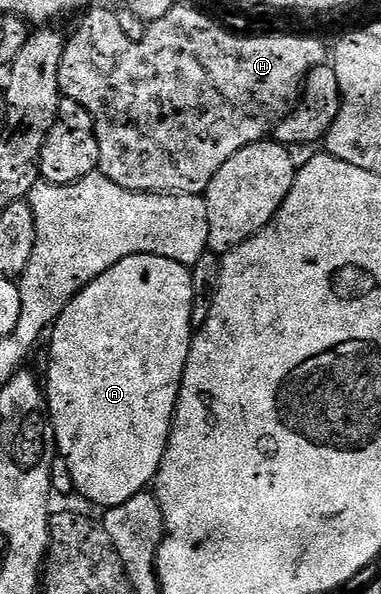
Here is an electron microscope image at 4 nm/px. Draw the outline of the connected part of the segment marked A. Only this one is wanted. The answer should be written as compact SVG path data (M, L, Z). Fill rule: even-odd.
M130 255L130 259L122 259L122 263L114 263L110 271L102 271L98 279L85 285L80 294L62 311L62 315L51 326L52 346L48 349L48 381L46 377L46 396L48 412L52 425L56 429L56 448L64 464L73 476L75 492L86 499L92 499L106 510L126 503L126 499L134 499L134 495L145 492L155 482L156 472L164 458L164 452L170 439L172 420L176 414L176 404L180 394L180 384L186 371L186 359L190 355L190 347L194 330L192 327L192 308L194 307L194 287L192 286L192 270L182 263L174 263L174 259L166 259L162 255Z

